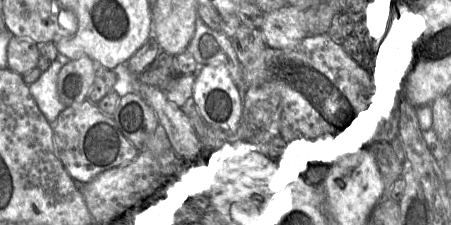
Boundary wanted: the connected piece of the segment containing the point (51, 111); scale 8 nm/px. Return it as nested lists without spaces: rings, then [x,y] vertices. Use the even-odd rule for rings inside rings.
[[[54,61],[36,82],[28,85],[38,108],[52,127],[60,113],[66,108],[60,101],[57,91],[58,74],[62,67],[61,62]]]

